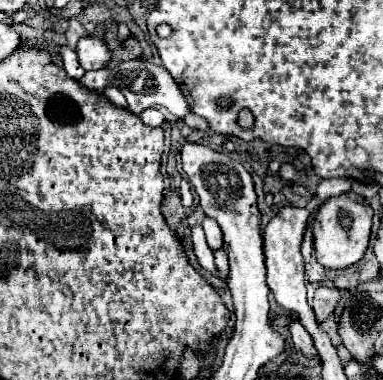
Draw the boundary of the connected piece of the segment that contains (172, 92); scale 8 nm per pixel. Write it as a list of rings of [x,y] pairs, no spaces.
[[[127,60],[127,62],[121,62],[119,66],[115,66],[113,70],[111,68],[103,68],[103,70],[89,70],[85,72],[85,76],[79,80],[85,88],[89,90],[95,90],[99,94],[105,92],[107,88],[107,82],[117,86],[123,96],[127,98],[127,110],[133,112],[133,114],[141,114],[145,108],[155,108],[155,106],[165,106],[171,114],[175,114],[177,118],[183,118],[189,108],[187,108],[187,102],[179,90],[179,86],[175,84],[175,80],[171,78],[171,74],[163,68],[163,66],[155,66],[153,62],[149,60]]]

